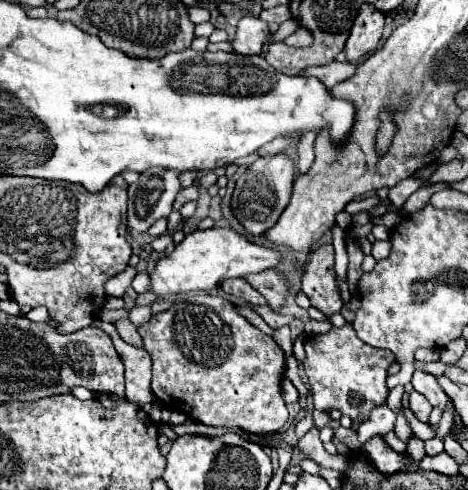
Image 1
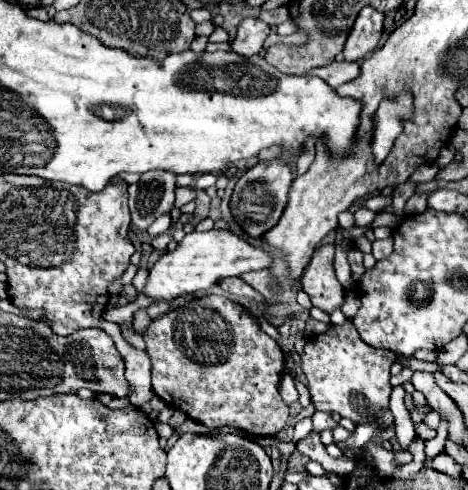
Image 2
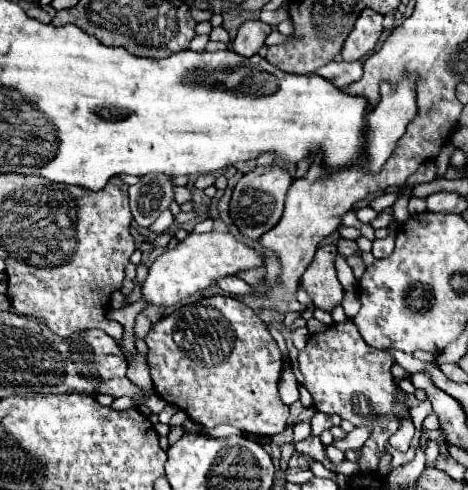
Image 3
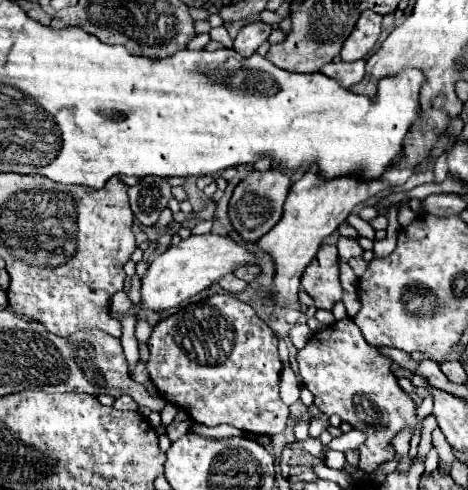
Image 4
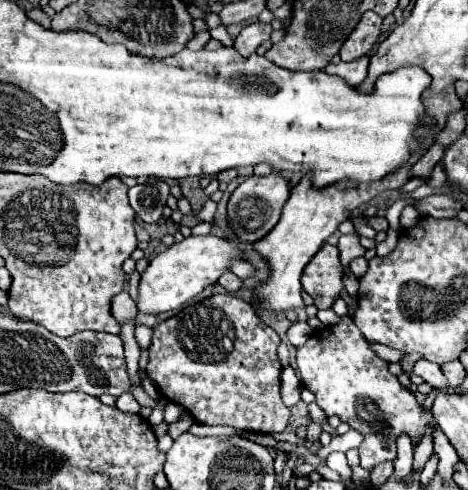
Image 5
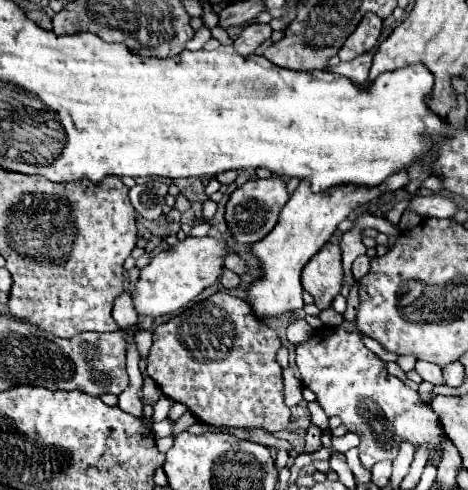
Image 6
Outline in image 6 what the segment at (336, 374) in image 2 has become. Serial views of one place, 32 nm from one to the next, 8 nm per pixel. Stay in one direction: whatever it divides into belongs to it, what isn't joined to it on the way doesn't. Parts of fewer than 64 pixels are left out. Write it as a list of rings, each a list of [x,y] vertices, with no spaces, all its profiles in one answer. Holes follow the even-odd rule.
[[[344,320],[336,328],[316,330],[302,346],[296,346],[296,364],[302,376],[302,384],[316,394],[318,404],[326,416],[338,416],[348,430],[360,434],[360,462],[364,468],[372,468],[376,462],[394,460],[400,440],[410,440],[414,448],[424,442],[430,444],[430,462],[440,462],[440,436],[444,436],[438,416],[430,404],[422,402],[418,392],[388,374],[384,362],[370,352],[358,328]]]

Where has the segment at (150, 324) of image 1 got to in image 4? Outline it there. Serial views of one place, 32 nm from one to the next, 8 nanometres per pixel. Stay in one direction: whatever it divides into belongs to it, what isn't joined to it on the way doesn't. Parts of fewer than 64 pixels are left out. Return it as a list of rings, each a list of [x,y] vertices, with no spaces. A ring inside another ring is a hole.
[[[214,294],[196,304],[186,304],[178,312],[160,320],[148,338],[150,360],[146,364],[158,394],[204,426],[230,424],[246,434],[274,436],[284,432],[290,412],[278,396],[282,362],[278,358],[278,340],[274,332],[256,316],[252,306],[230,294]]]

